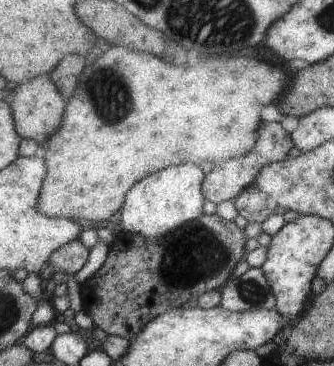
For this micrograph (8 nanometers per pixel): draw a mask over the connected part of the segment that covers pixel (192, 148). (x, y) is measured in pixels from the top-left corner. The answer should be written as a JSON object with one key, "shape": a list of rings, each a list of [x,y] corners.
{"shape":[[[111,46],[86,66],[85,71],[81,74],[81,79],[79,79],[75,95],[67,101],[67,111],[62,128],[45,145],[47,165],[51,165],[51,173],[47,175],[47,181],[43,183],[43,191],[39,198],[39,213],[49,217],[89,221],[89,223],[111,221],[115,217],[115,213],[122,210],[131,188],[152,173],[175,167],[175,165],[191,163],[201,165],[207,162],[217,163],[217,161],[229,161],[230,159],[245,157],[259,143],[257,127],[261,123],[261,109],[276,103],[279,97],[283,95],[284,89],[287,88],[287,85],[285,85],[287,78],[287,74],[280,67],[279,69],[273,69],[271,65],[267,65],[263,61],[257,61],[257,59],[249,59],[249,57],[209,57],[195,67],[185,67],[185,65],[171,65],[171,63],[159,59],[159,56],[145,51],[133,50],[123,46]]]}

